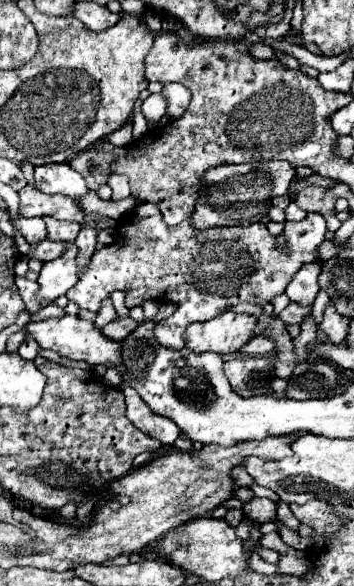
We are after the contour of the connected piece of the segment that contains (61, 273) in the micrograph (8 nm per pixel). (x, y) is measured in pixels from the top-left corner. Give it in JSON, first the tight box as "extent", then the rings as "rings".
{"extent":[38,243,88,303],"rings":[[[74,243],[66,245],[66,251],[58,259],[42,265],[38,277],[38,299],[48,303],[56,301],[60,295],[66,295],[68,289],[72,289],[86,271],[88,267],[84,269],[78,265],[78,247]]]}

